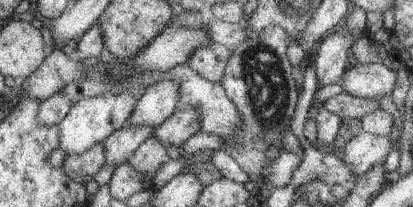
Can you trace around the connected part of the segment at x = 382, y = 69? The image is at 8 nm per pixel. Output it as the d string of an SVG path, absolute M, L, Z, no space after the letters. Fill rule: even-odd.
M359 64L349 66L340 83L347 94L355 99L381 99L393 93L397 87L397 71L382 64Z

